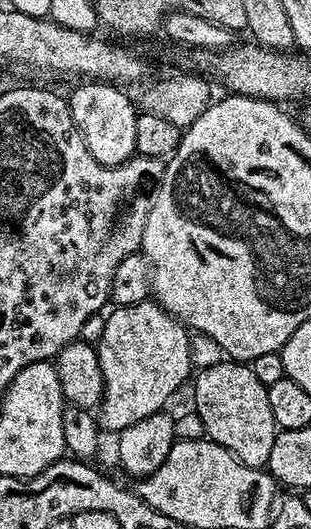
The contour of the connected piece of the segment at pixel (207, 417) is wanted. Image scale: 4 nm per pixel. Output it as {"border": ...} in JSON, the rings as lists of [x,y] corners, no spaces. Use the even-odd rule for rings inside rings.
{"border":[[[219,359],[195,374],[194,405],[207,438],[228,449],[250,468],[265,468],[278,432],[269,406],[267,388],[257,380],[249,364],[241,360]]]}

